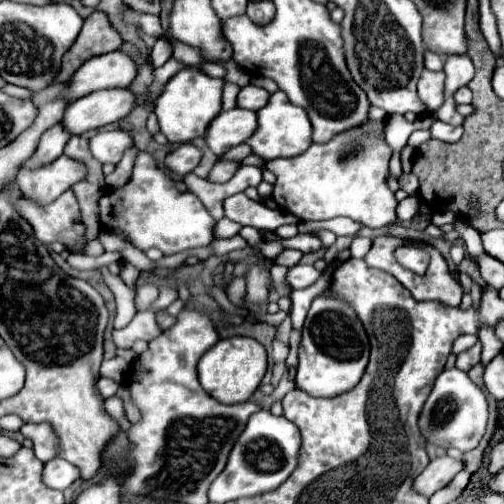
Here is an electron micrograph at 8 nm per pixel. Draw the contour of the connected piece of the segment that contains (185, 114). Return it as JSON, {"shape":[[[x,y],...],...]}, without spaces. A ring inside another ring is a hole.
{"shape":[[[185,67],[163,87],[163,93],[155,101],[155,115],[161,127],[161,133],[169,143],[185,143],[195,137],[205,137],[207,123],[221,113],[221,91],[223,79],[213,79],[201,73],[197,67]]]}

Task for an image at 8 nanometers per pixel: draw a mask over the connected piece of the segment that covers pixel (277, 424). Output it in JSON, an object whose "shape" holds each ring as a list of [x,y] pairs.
{"shape":[[[265,409],[253,413],[249,417],[245,431],[231,449],[225,469],[211,483],[209,501],[227,503],[239,497],[251,497],[263,491],[277,489],[287,479],[287,475],[291,475],[291,471],[297,467],[299,447],[301,447],[301,435],[291,421],[287,421],[285,417],[275,417],[271,415],[271,411]]]}

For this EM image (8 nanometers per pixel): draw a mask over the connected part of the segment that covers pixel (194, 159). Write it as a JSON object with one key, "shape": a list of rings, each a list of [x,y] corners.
{"shape":[[[185,143],[185,145],[181,145],[179,149],[175,149],[173,153],[167,155],[165,165],[167,165],[171,171],[175,171],[175,173],[187,175],[187,173],[191,173],[191,171],[199,165],[201,155],[203,155],[203,153],[201,153],[195,145]]]}

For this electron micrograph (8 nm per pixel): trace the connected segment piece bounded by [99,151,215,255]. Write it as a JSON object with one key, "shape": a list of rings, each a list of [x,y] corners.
{"shape":[[[137,151],[131,179],[123,187],[109,189],[101,195],[99,219],[101,225],[109,225],[111,231],[125,233],[131,245],[139,251],[157,247],[165,255],[207,247],[213,241],[215,227],[215,219],[207,213],[199,197],[193,193],[181,193],[169,173],[157,165],[151,153],[145,151]]]}

